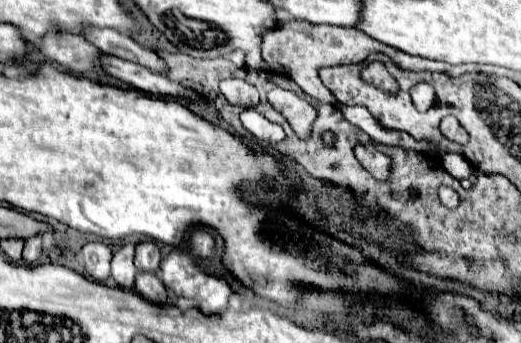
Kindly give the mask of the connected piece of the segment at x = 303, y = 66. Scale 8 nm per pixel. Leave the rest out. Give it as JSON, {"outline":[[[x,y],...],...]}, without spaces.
{"outline":[[[284,20],[274,30],[268,30],[262,38],[262,58],[268,64],[270,70],[282,72],[284,76],[292,78],[308,96],[318,100],[320,104],[337,104],[328,88],[322,86],[318,78],[318,70],[322,66],[340,66],[340,64],[360,64],[364,58],[372,52],[386,54],[396,66],[402,66],[402,70],[430,70],[436,72],[444,62],[434,62],[418,56],[410,56],[402,50],[396,50],[388,44],[382,44],[378,40],[368,38],[364,32],[356,28],[340,28],[340,26],[326,26],[326,24],[310,24],[304,20]]]}

